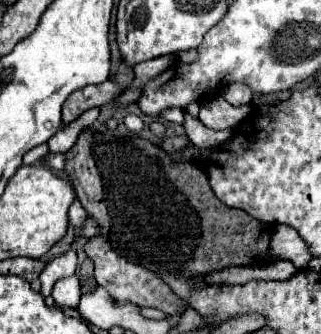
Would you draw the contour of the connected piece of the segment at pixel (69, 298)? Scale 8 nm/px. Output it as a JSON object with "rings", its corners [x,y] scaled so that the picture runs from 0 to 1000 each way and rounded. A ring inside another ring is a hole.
{"rings":[[[240,823],[184,835],[184,841],[171,847],[171,859],[165,859],[165,877],[159,877],[159,883],[165,883],[165,895],[171,895],[171,907],[178,907],[178,913],[221,919],[221,925],[227,925],[227,919],[240,919],[246,889],[252,889]]]}

